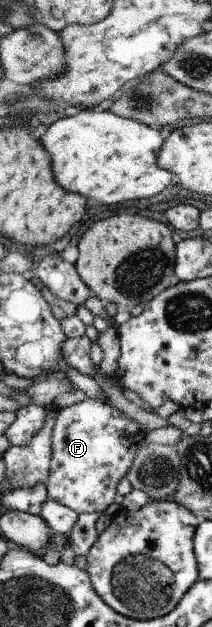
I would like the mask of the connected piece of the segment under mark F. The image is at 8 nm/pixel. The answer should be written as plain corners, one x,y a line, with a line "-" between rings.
87,397
83,402
59,409
52,434
51,477
45,484
48,497
70,507
75,513
101,513
113,503
117,483
126,477
148,431
139,422
111,407
111,403

